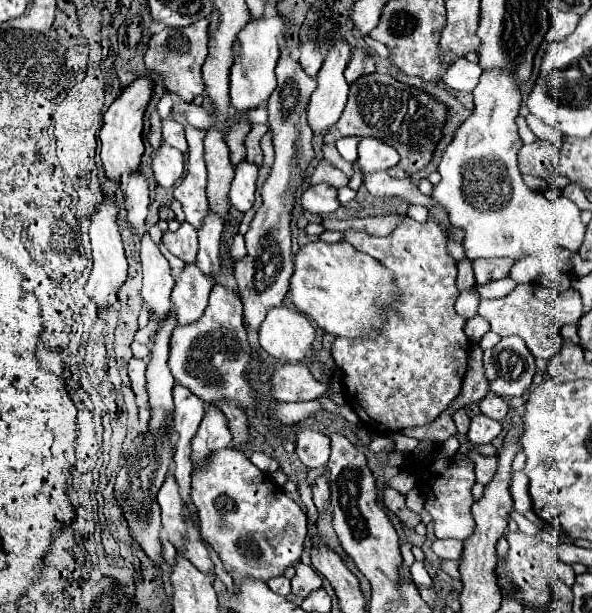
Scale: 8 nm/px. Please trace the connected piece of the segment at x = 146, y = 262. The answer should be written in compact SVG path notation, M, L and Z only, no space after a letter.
M149 234L141 238L141 264L143 264L143 290L141 298L149 312L155 314L155 320L161 322L171 312L171 290L175 278L171 276L171 266L161 254L159 246L151 240Z

